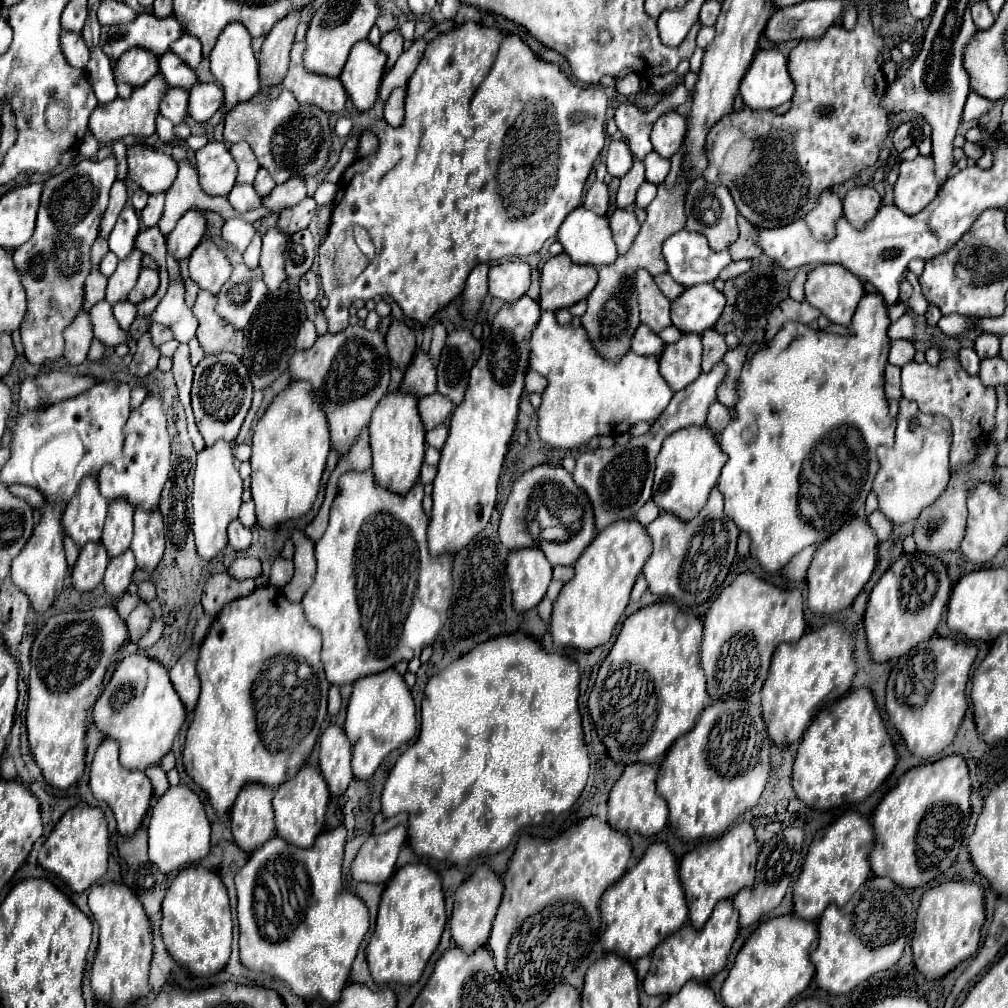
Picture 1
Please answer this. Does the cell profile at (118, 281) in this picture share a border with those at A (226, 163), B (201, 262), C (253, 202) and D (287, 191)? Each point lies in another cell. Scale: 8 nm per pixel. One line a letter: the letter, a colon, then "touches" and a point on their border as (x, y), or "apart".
A: apart
B: apart
C: apart
D: apart

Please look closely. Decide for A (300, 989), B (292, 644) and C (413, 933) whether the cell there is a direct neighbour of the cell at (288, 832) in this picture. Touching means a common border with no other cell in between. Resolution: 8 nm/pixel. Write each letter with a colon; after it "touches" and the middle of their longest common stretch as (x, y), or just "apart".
A: touches (294, 844)
B: touches (290, 777)
C: apart

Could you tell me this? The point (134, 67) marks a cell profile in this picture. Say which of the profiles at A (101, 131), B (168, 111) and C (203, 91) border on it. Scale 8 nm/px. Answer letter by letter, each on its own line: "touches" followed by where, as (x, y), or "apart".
A: touches (146, 82)
B: apart
C: apart

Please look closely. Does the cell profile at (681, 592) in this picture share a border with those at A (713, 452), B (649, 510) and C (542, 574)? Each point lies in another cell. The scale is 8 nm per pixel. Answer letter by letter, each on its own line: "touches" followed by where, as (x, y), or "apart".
A: touches (695, 515)
B: touches (653, 519)
C: apart

